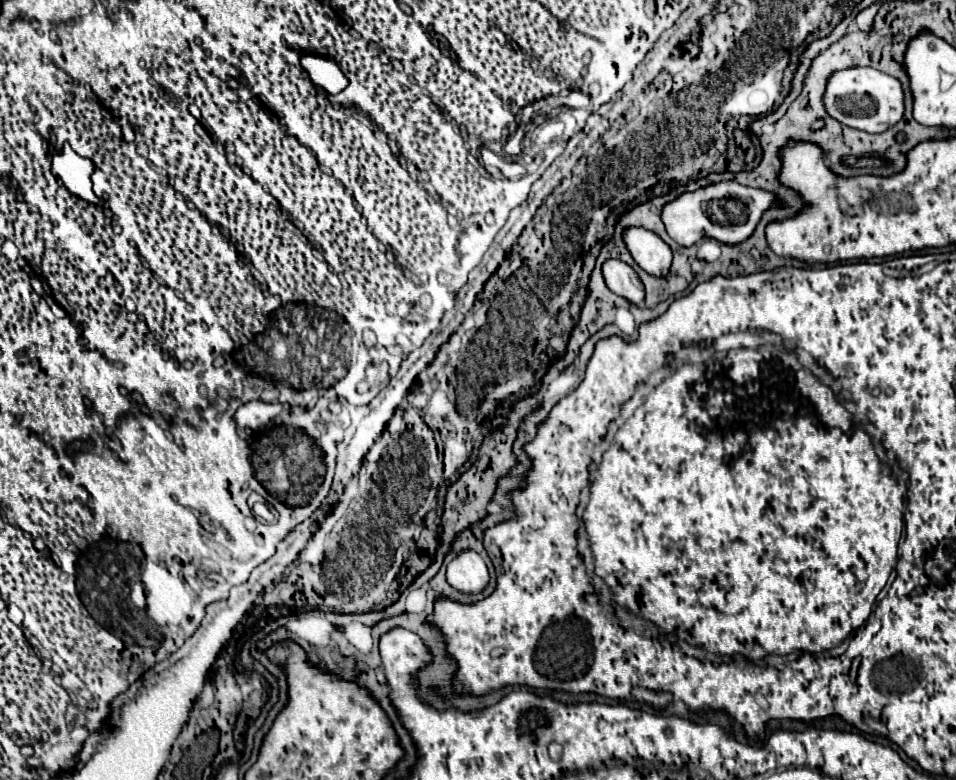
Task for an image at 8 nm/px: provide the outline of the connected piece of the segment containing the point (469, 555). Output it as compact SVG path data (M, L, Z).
M466 550L458 554L454 562L448 564L446 580L452 588L464 594L478 594L488 586L490 574L488 574L484 560L476 552Z

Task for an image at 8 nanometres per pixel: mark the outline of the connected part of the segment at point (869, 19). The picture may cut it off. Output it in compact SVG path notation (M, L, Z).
M872 4L870 8L862 10L862 12L856 16L858 28L860 28L860 30L864 30L864 32L870 32L870 30L872 30L872 22L874 22L876 12L878 12L878 4Z

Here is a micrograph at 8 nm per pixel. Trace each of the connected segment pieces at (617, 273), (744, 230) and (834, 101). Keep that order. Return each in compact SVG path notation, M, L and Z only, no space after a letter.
M606 260L604 266L602 266L602 272L604 272L606 286L614 294L626 298L634 306L644 302L644 284L640 282L638 274L626 262Z
M718 182L696 190L694 194L682 194L662 210L662 222L670 238L680 246L692 246L702 238L714 238L728 246L738 246L748 240L762 214L776 204L776 194L760 188L742 186L738 182Z
M848 68L836 72L826 86L824 94L826 110L838 122L864 130L864 132L886 132L904 116L904 90L900 80L874 68Z

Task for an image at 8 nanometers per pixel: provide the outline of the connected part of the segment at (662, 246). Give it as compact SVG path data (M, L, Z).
M628 228L624 232L624 242L634 258L634 262L648 274L662 278L668 274L672 264L670 246L646 228Z

